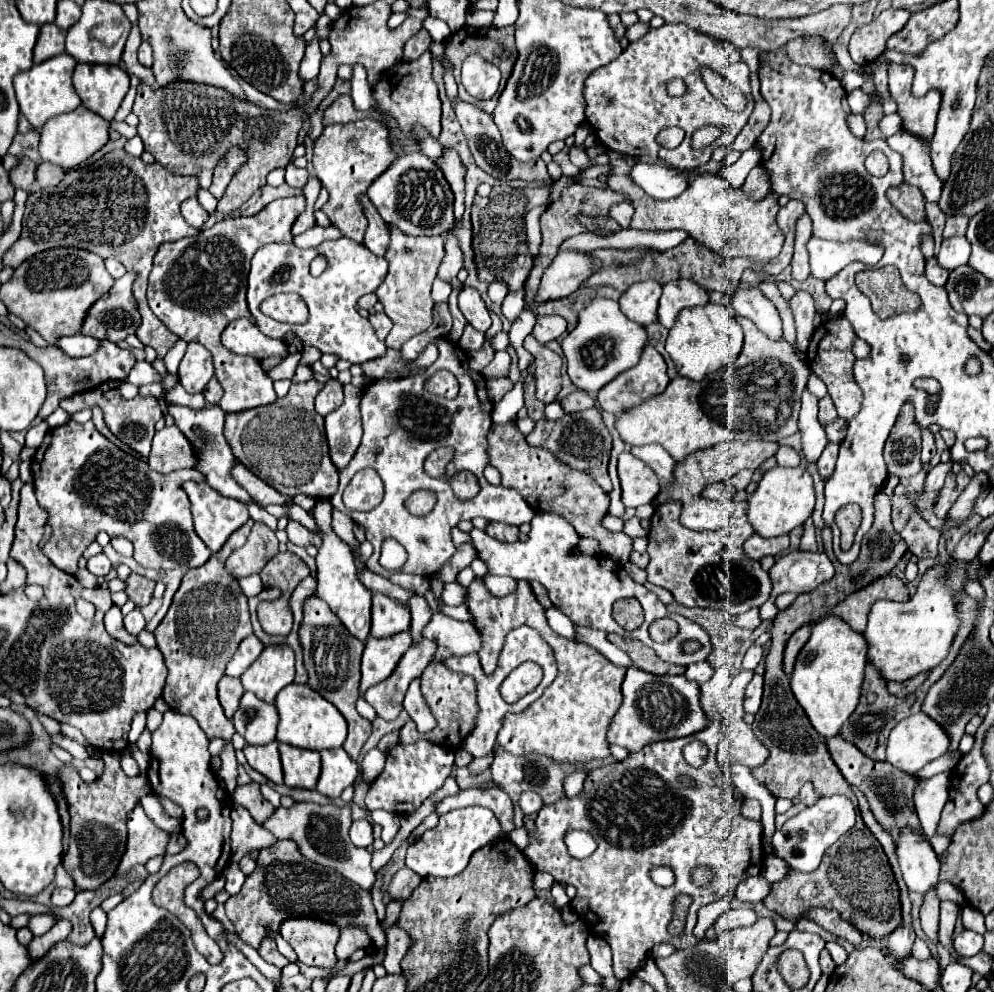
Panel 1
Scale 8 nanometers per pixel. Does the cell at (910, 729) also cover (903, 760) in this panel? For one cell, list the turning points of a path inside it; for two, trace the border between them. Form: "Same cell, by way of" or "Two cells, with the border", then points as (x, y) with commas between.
Same cell, by way of (915, 744)

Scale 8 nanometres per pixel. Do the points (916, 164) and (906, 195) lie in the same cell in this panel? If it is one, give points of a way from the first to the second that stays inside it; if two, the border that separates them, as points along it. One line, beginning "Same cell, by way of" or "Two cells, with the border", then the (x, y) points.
Two cells, with the border (904, 183), (911, 184), (912, 186), (917, 186), (918, 188), (920, 188), (927, 203)

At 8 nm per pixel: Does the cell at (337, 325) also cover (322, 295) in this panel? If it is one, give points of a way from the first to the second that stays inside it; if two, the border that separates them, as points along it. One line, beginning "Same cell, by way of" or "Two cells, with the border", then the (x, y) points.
Same cell, by way of (328, 310)

